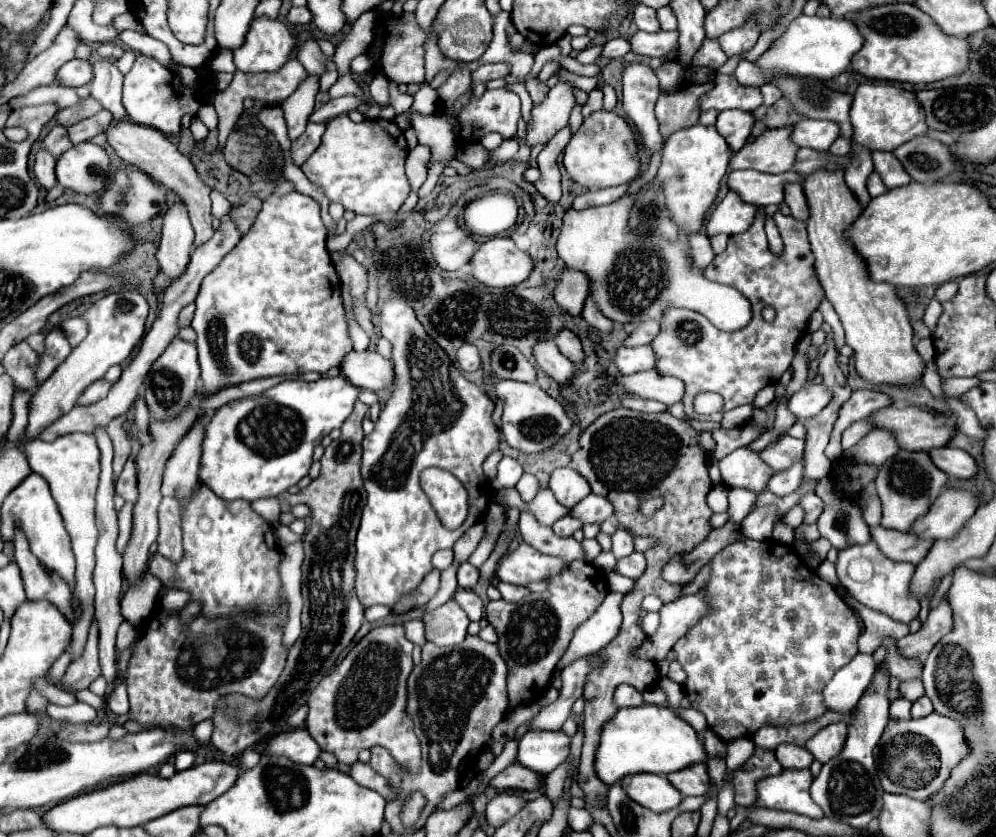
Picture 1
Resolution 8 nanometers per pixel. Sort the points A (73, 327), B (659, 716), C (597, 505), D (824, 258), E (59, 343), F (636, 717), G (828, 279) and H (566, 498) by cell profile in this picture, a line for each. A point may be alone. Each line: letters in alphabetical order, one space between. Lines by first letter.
A
B F
C
D G
E
H

